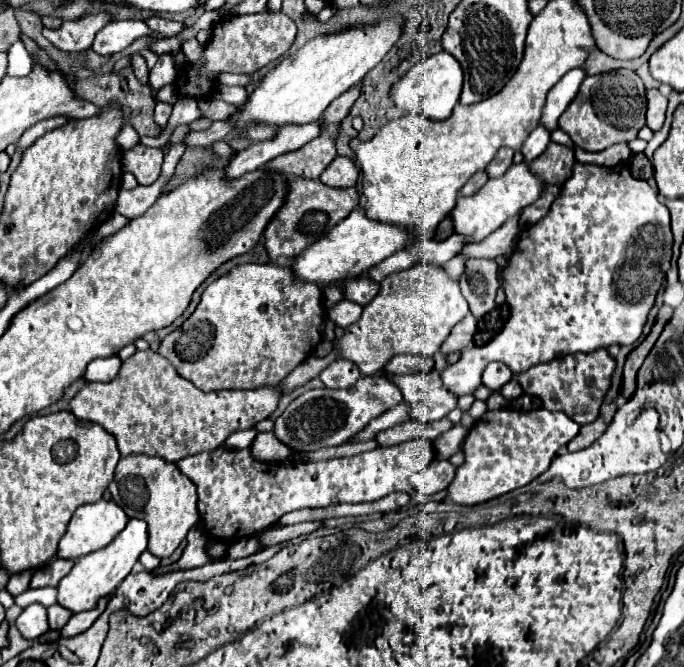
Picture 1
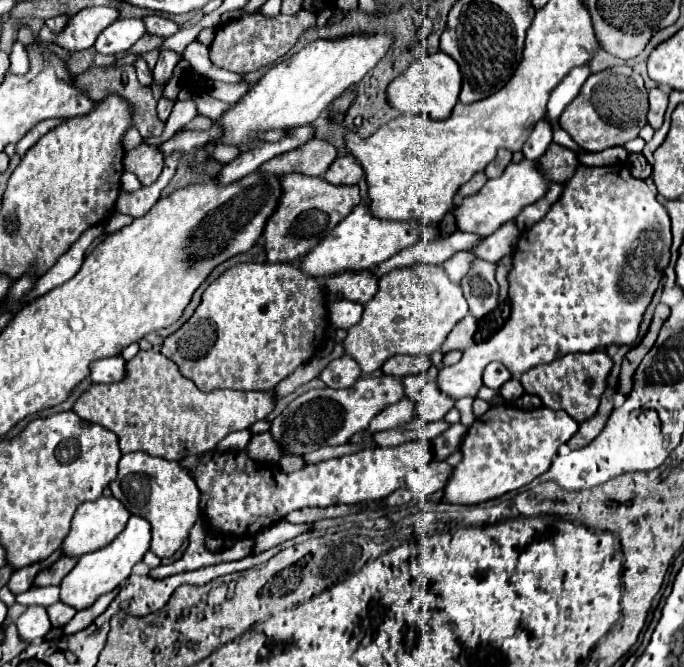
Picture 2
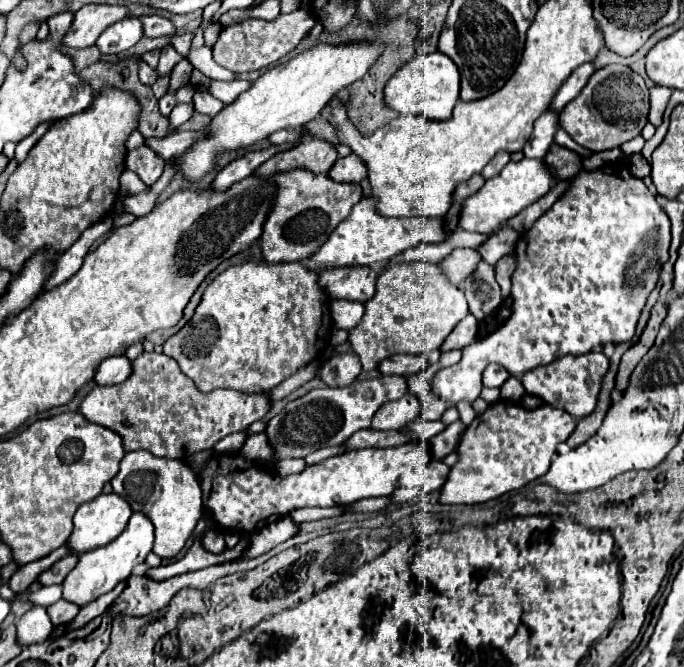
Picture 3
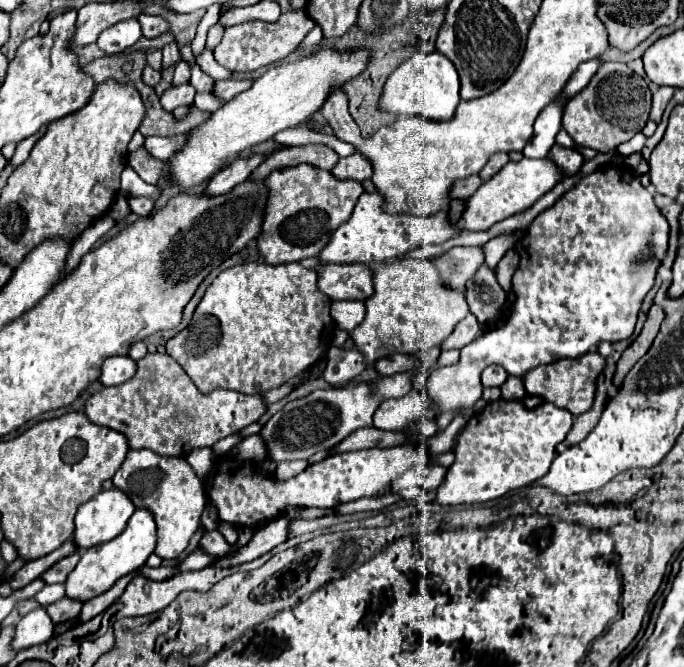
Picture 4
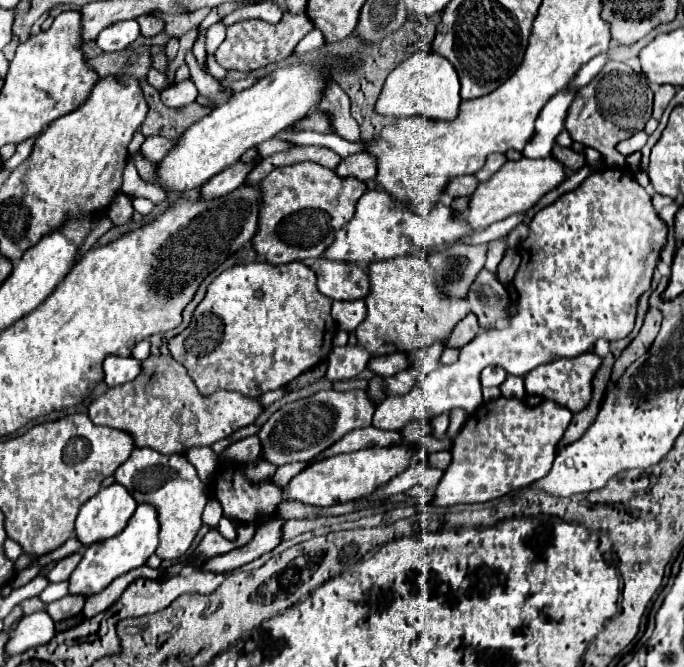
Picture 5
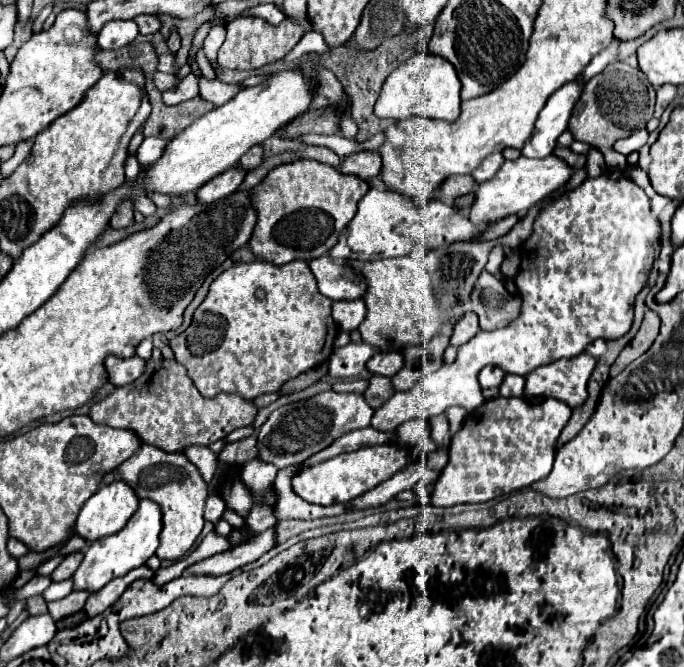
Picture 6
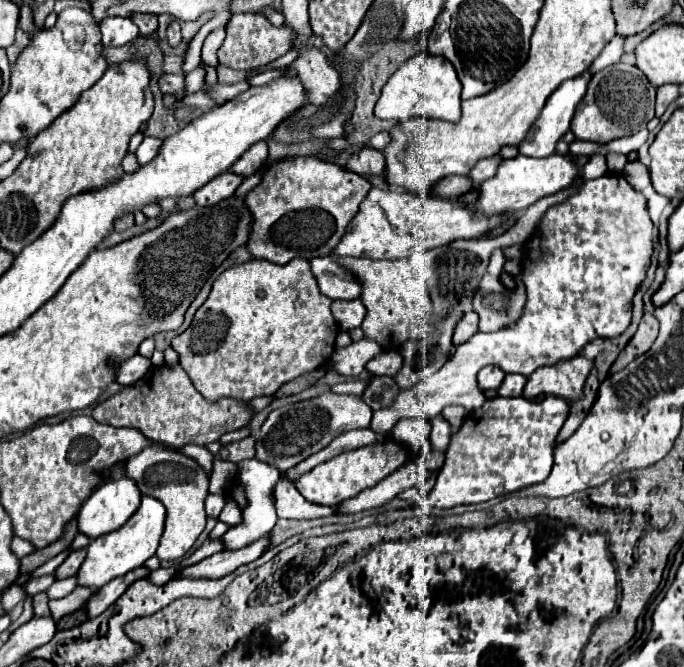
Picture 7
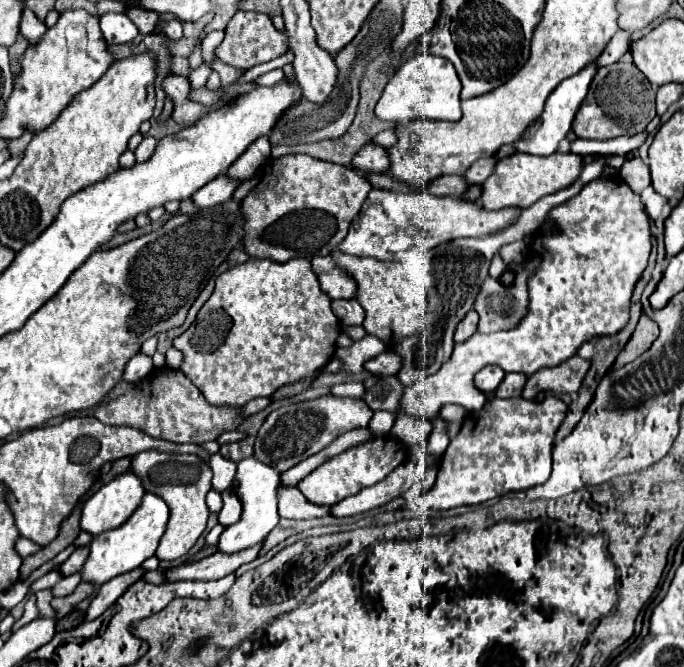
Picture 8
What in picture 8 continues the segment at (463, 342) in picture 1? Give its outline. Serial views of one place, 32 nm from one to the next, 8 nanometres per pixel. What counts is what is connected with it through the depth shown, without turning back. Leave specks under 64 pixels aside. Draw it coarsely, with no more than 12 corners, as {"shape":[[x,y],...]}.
{"shape":[[474,310],[456,326],[454,342],[464,342],[478,328],[478,314]]}

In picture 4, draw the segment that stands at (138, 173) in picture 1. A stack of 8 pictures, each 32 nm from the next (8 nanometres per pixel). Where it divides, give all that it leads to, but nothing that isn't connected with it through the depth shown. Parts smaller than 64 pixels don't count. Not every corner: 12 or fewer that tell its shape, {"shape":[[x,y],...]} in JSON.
{"shape":[[144,148],[130,152],[128,164],[138,176],[156,184],[162,162],[148,156]]}

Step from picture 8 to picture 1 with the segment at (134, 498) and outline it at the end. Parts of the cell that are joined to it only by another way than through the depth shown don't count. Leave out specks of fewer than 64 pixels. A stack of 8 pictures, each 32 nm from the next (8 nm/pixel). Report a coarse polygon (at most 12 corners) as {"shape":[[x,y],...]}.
{"shape":[[114,500],[76,508],[60,540],[70,560],[108,546],[128,524]]}

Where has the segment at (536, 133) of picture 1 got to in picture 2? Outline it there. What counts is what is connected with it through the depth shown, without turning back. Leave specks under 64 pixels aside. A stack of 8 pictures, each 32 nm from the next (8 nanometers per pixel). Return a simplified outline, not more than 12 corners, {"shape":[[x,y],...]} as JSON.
{"shape":[[540,118],[522,148],[528,160],[542,158],[554,124]]}

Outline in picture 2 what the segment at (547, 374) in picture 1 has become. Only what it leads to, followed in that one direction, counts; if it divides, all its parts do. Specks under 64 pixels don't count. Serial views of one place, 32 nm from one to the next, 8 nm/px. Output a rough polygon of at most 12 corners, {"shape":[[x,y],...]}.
{"shape":[[568,354],[522,374],[528,394],[582,422],[594,416],[612,360]]}

